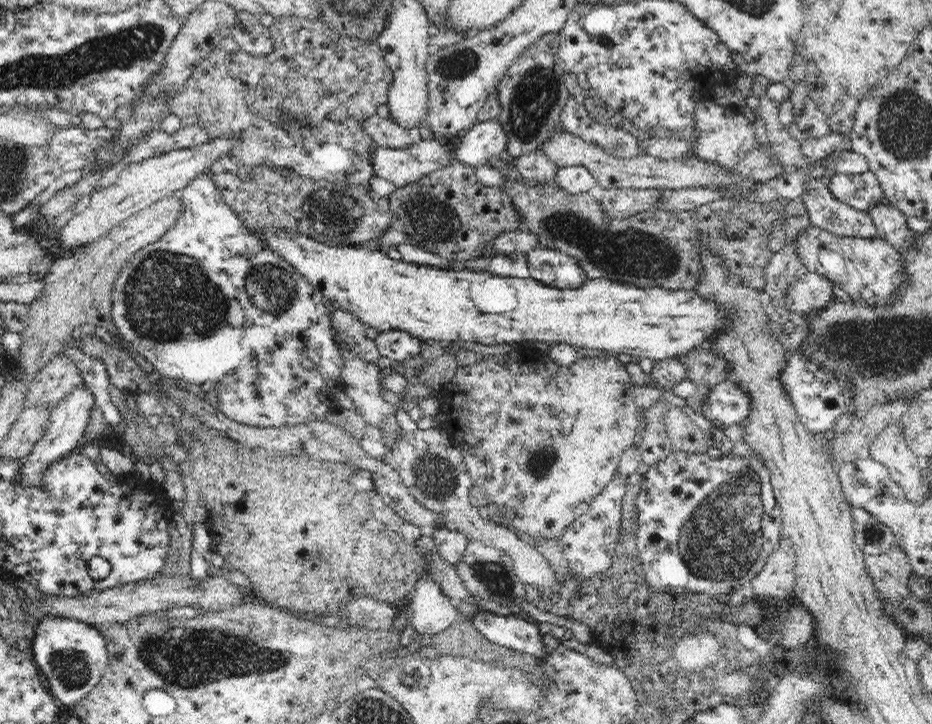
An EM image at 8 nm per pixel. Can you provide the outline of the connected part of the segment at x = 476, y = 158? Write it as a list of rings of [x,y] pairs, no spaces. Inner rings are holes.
[[[500,118],[478,123],[458,138],[458,162],[472,170],[494,155],[506,155],[508,143],[508,133]]]

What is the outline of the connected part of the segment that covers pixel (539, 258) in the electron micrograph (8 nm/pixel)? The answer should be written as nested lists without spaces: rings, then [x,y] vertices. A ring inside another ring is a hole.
[[[534,249],[527,254],[532,277],[557,289],[577,289],[587,278],[579,262],[552,249]]]

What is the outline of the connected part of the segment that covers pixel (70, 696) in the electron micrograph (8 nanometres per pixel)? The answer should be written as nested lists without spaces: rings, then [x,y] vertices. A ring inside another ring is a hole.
[[[46,614],[34,622],[26,624],[31,632],[30,646],[34,649],[34,658],[47,687],[59,704],[73,707],[75,703],[87,696],[102,678],[102,672],[107,670],[109,653],[107,644],[99,629],[93,624],[73,618],[62,618]]]

